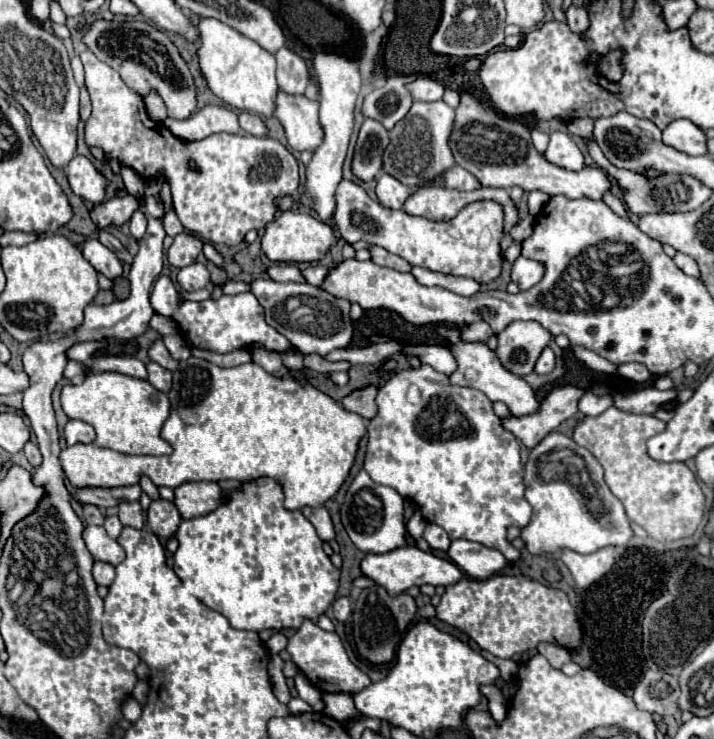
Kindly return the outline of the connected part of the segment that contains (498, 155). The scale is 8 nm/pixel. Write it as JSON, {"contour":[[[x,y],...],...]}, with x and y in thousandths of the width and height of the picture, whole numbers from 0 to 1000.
{"contour":[[[648,126],[646,129],[646,142],[640,147],[640,158],[637,158],[637,172],[632,180],[632,204],[637,210],[637,221],[646,223],[648,229],[654,229],[657,234],[662,234],[679,253],[718,253],[727,250],[735,258],[761,258],[766,264],[791,264],[797,269],[842,269],[850,258],[856,258],[856,242],[850,240],[850,234],[845,234],[845,229],[839,226],[817,226],[814,231],[794,231],[789,226],[772,223],[758,207],[752,207],[752,202],[744,194],[741,185],[741,175],[732,172],[724,164],[707,161],[702,158],[696,150],[690,150],[688,145],[679,145],[676,139],[671,139],[662,129]]]}

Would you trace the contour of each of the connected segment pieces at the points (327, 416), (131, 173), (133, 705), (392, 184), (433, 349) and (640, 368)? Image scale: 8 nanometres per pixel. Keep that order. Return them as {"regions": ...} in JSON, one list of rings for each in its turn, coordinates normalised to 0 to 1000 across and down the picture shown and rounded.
{"regions":[[[[265,483],[262,488],[251,488],[248,502],[242,505],[242,524],[239,524],[234,537],[237,537],[237,545],[239,545],[239,562],[231,570],[228,581],[225,581],[225,591],[242,605],[239,616],[231,616],[231,618],[209,618],[209,616],[206,618],[186,618],[186,616],[172,616],[172,613],[164,613],[164,610],[155,610],[155,608],[141,608],[130,599],[102,602],[102,605],[88,608],[85,616],[83,616],[85,632],[94,643],[94,648],[99,651],[99,656],[102,659],[172,659],[172,656],[195,654],[195,648],[200,643],[206,643],[220,659],[245,662],[245,659],[251,659],[256,654],[265,654],[265,651],[298,651],[301,654],[301,651],[310,651],[310,648],[329,648],[329,651],[338,651],[338,654],[346,654],[346,651],[366,648],[366,645],[380,645],[394,656],[396,670],[399,670],[399,686],[405,691],[413,691],[413,689],[422,689],[422,686],[450,686],[455,678],[461,678],[475,664],[475,659],[486,648],[489,635],[497,624],[503,594],[511,589],[511,570],[500,559],[483,556],[475,545],[469,545],[461,535],[455,535],[452,529],[447,529],[438,521],[419,521],[419,516],[410,513],[410,510],[385,510],[385,507],[374,505],[368,497],[363,497],[354,488],[343,491],[343,494],[335,494],[335,497],[324,497],[324,499],[312,499],[312,497],[304,497],[304,494],[298,494],[287,486],[273,486],[273,483]]],[[[169,223],[169,240],[172,240],[172,248],[181,264],[186,264],[189,269],[197,269],[200,267],[200,240],[195,240],[195,234],[189,234],[189,229],[178,223]]],[[[183,943],[183,946],[178,946],[175,951],[172,951],[172,957],[169,957],[169,962],[172,962],[172,970],[178,973],[178,976],[192,976],[195,970],[197,970],[197,954],[195,954],[195,949],[189,946],[189,943]]],[[[534,234],[531,242],[528,242],[528,267],[531,267],[531,275],[545,280],[545,283],[562,283],[576,261],[578,261],[576,253],[559,248],[545,234]]],[[[567,467],[564,478],[576,478],[581,483],[587,483],[590,491],[604,494],[609,502],[632,507],[640,499],[640,488],[632,478],[629,470],[620,467]]],[[[870,491],[864,494],[864,507],[881,513],[881,516],[909,516],[912,505],[898,491]]]]}

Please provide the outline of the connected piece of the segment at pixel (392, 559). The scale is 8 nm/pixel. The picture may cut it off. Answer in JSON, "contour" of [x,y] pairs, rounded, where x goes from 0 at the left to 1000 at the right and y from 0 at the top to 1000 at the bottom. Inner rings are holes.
{"contour":[[[559,740],[559,743],[550,743],[545,748],[536,748],[536,751],[514,751],[506,762],[506,770],[514,781],[520,781],[525,789],[536,792],[548,805],[556,805],[556,802],[564,802],[567,797],[584,792],[637,792],[637,786],[646,786],[651,781],[651,775],[632,759],[626,756],[618,756],[606,748],[595,748],[584,740]]]}

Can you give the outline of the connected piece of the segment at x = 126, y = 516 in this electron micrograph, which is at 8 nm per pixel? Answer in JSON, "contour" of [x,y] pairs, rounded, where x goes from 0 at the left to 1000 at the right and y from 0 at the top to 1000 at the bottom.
{"contour":[[[172,678],[167,683],[164,700],[175,713],[189,713],[189,716],[203,713],[203,697],[200,697],[200,689],[192,678]]]}

